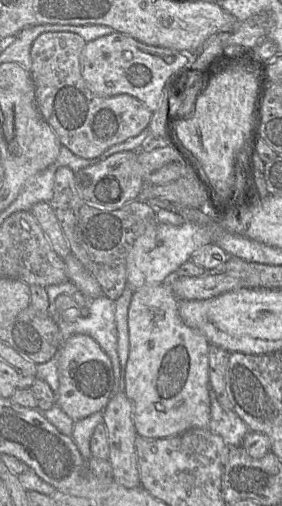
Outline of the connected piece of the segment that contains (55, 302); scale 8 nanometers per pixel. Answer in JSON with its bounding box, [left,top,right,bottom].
[46,280,124,393]

